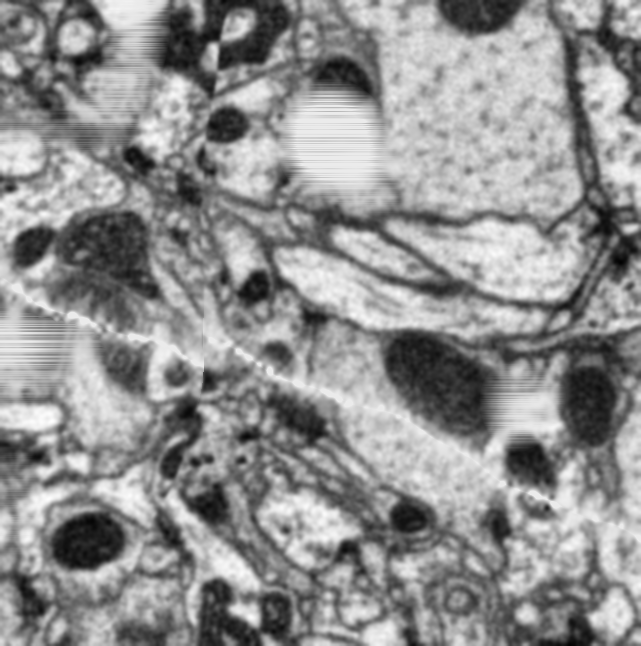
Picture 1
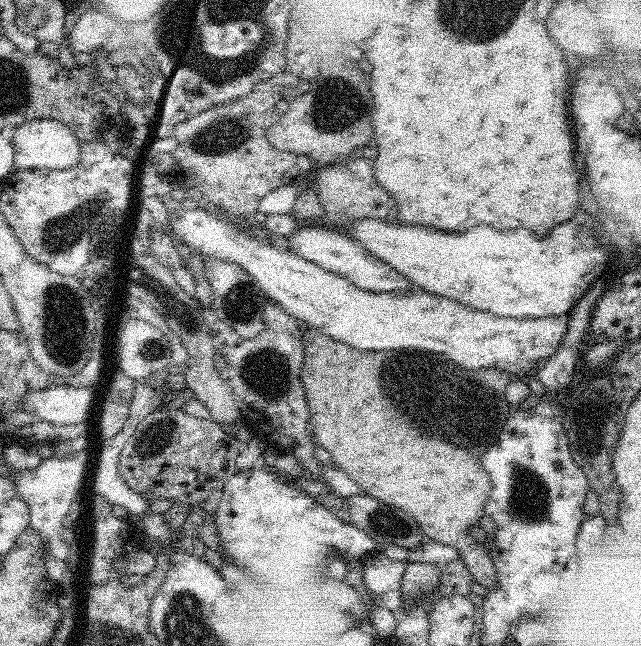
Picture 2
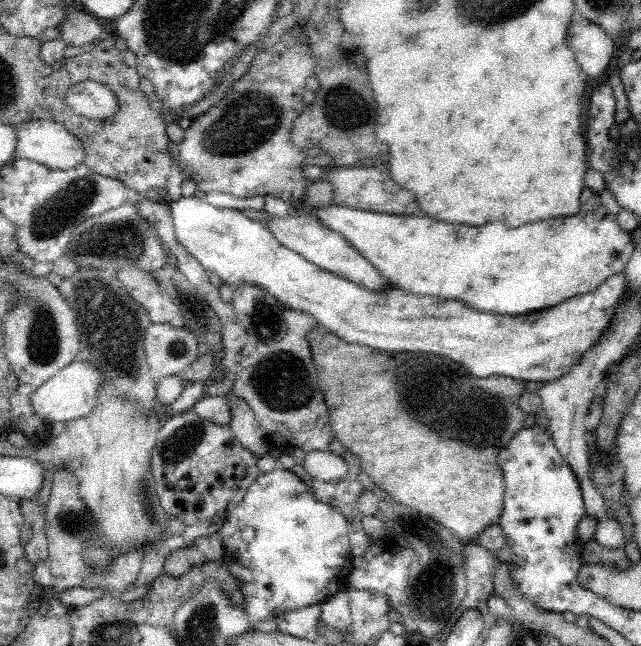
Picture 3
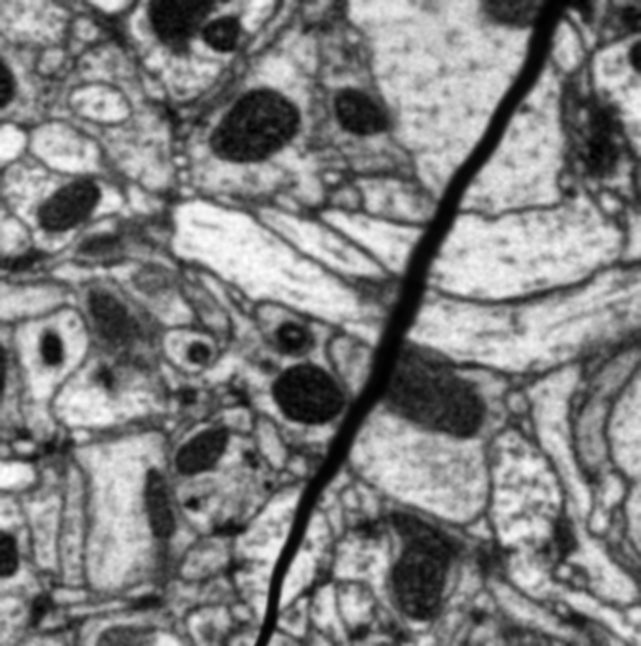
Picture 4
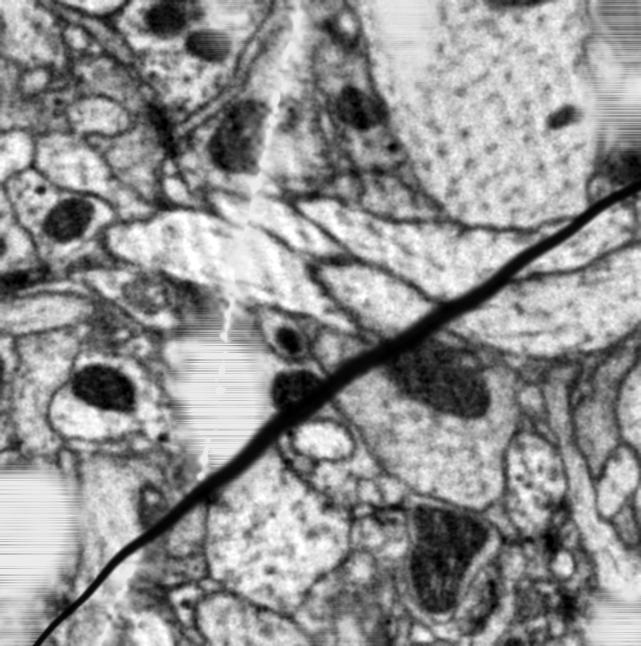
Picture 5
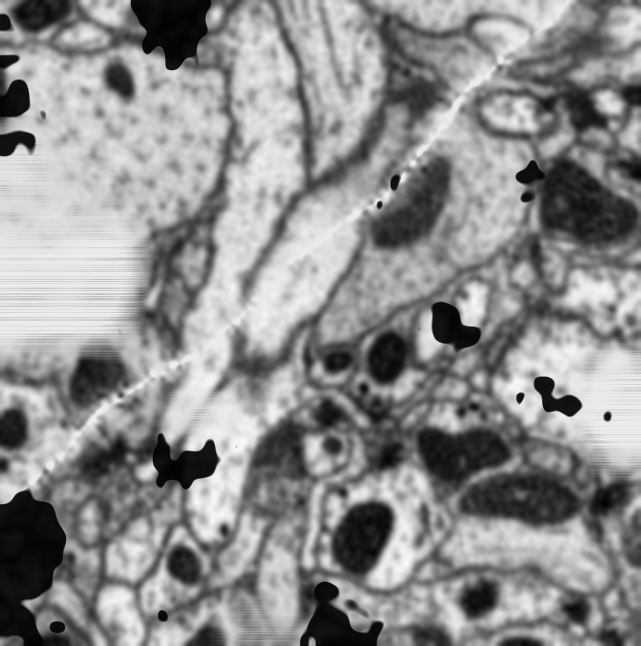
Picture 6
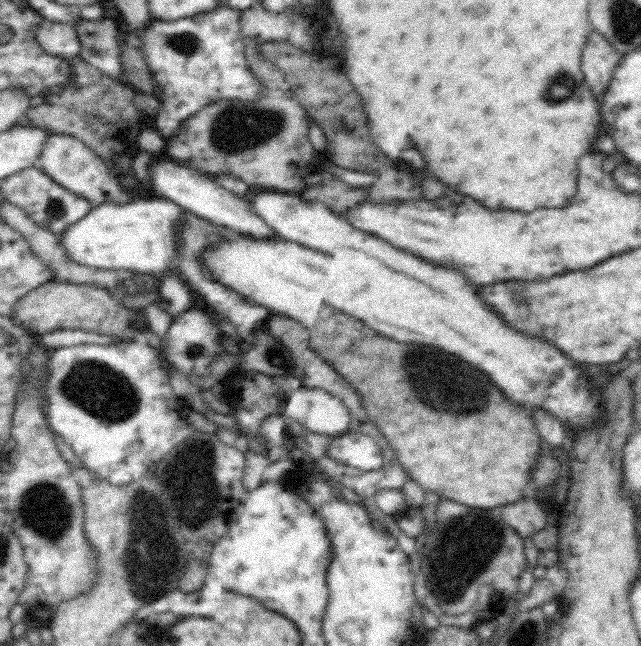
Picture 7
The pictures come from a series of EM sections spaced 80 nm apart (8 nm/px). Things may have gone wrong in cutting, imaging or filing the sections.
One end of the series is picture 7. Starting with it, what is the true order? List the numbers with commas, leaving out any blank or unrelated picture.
7, 6, 5, 4, 3, 2, 1

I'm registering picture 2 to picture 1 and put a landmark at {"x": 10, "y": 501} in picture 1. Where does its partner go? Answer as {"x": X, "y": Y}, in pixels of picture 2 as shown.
{"x": 27, "y": 487}

